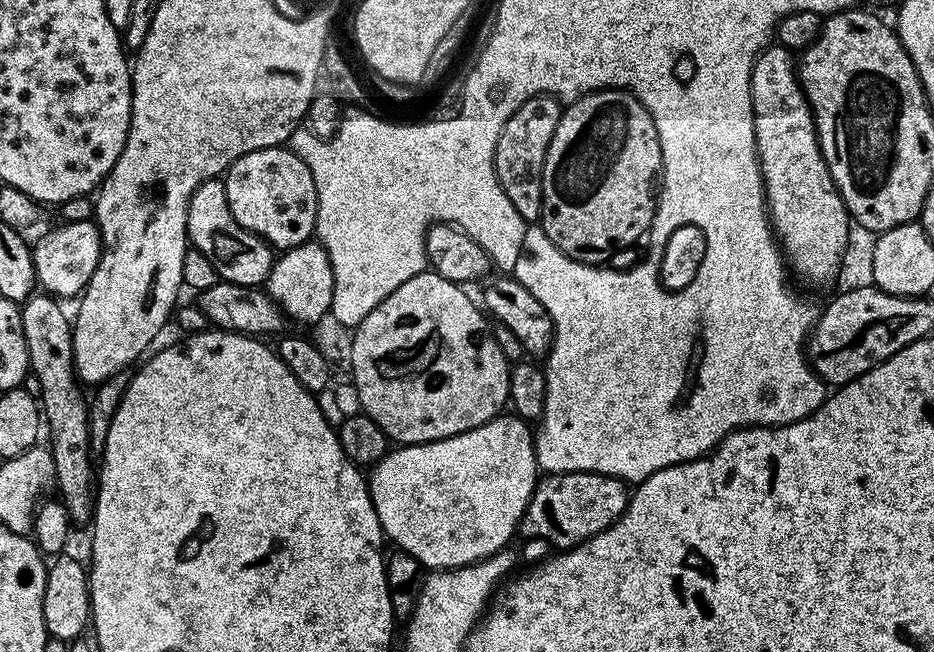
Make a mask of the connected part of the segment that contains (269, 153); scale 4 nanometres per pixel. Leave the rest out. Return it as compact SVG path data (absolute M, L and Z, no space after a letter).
M291 147L263 148L242 154L223 177L230 214L248 232L258 234L273 249L283 250L313 239L316 231L314 178Z

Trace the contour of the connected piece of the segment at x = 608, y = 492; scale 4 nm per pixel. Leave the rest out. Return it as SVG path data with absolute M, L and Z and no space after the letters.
M553 472L537 479L536 489L532 491L530 502L526 506L524 516L518 529L521 537L537 536L552 544L553 549L567 550L577 544L594 538L602 530L606 530L615 520L624 515L628 509L630 488L619 476L603 476L597 472Z

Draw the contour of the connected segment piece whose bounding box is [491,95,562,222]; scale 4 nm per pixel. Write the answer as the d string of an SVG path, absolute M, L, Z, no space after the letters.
M532 96L514 110L506 126L502 126L502 134L498 134L491 167L506 198L510 198L514 210L518 210L526 222L539 221L542 214L542 174L546 166L546 150L550 150L554 130L558 130L561 111L562 104L557 97Z

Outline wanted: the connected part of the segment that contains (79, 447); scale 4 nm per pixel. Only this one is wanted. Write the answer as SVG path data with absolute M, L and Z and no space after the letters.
M33 294L31 298L26 301L25 304L20 305L20 313L22 314L22 334L26 338L26 350L28 351L28 366L31 375L36 376L38 383L41 387L41 396L39 401L42 405L42 420L46 425L46 436L52 439L52 444L50 443L50 451L52 454L52 461L54 462L54 470L56 471L54 477L54 488L57 488L60 493L58 493L59 499L62 501L64 509L68 512L69 521L75 522L76 520L80 524L87 525L91 521L94 515L94 459L90 452L90 434L88 433L88 411L89 411L89 401L84 400L84 396L80 393L80 388L82 389L81 381L76 375L76 363L74 362L74 342L72 341L72 326L73 321L64 313L65 306L57 297L49 294Z

